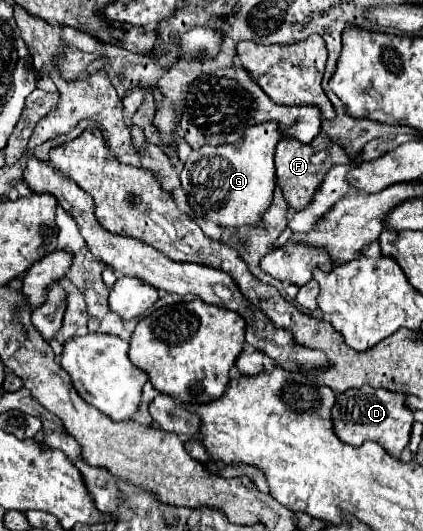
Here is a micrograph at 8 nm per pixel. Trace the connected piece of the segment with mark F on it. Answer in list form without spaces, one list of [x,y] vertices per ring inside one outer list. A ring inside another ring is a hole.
[[[323,134],[323,148],[319,152],[317,144],[301,144],[299,140],[293,138],[281,138],[277,144],[277,152],[275,152],[275,166],[277,166],[277,184],[281,186],[285,200],[289,202],[289,206],[293,206],[295,210],[303,210],[311,204],[313,194],[317,192],[317,188],[321,186],[323,178],[327,176],[329,166],[337,166],[337,164],[349,164],[351,158],[347,156],[347,152],[337,146],[337,142],[333,142],[327,134]]]

